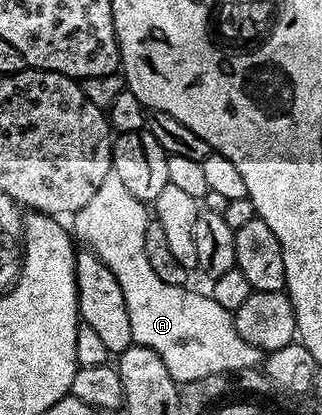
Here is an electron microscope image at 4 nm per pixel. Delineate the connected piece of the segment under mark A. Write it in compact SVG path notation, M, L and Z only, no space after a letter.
M110 174L103 177L103 185L95 192L95 197L83 205L76 215L72 216L71 227L76 238L82 239L84 246L94 251L115 273L115 281L119 281L119 289L123 289L123 301L127 301L127 317L131 317L131 333L134 344L145 346L154 350L163 359L167 371L178 385L184 385L191 381L199 381L199 377L211 377L212 375L227 375L257 367L262 362L263 353L255 349L255 345L247 345L243 337L235 329L233 312L223 309L219 301L213 299L212 294L200 295L197 291L189 291L188 286L176 287L167 285L167 281L159 281L159 276L151 270L151 264L147 261L147 253L143 249L143 233L147 233L147 225L151 222L151 211L140 199L136 199L123 185L119 176Z

